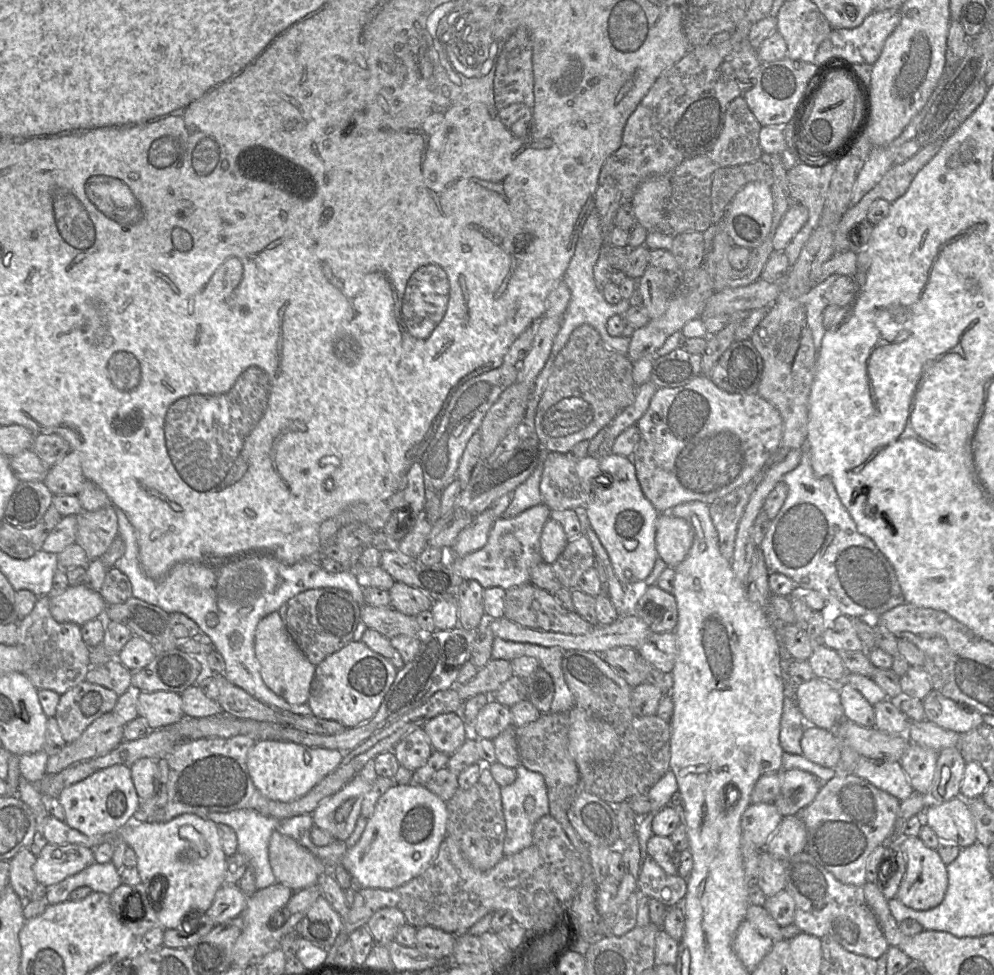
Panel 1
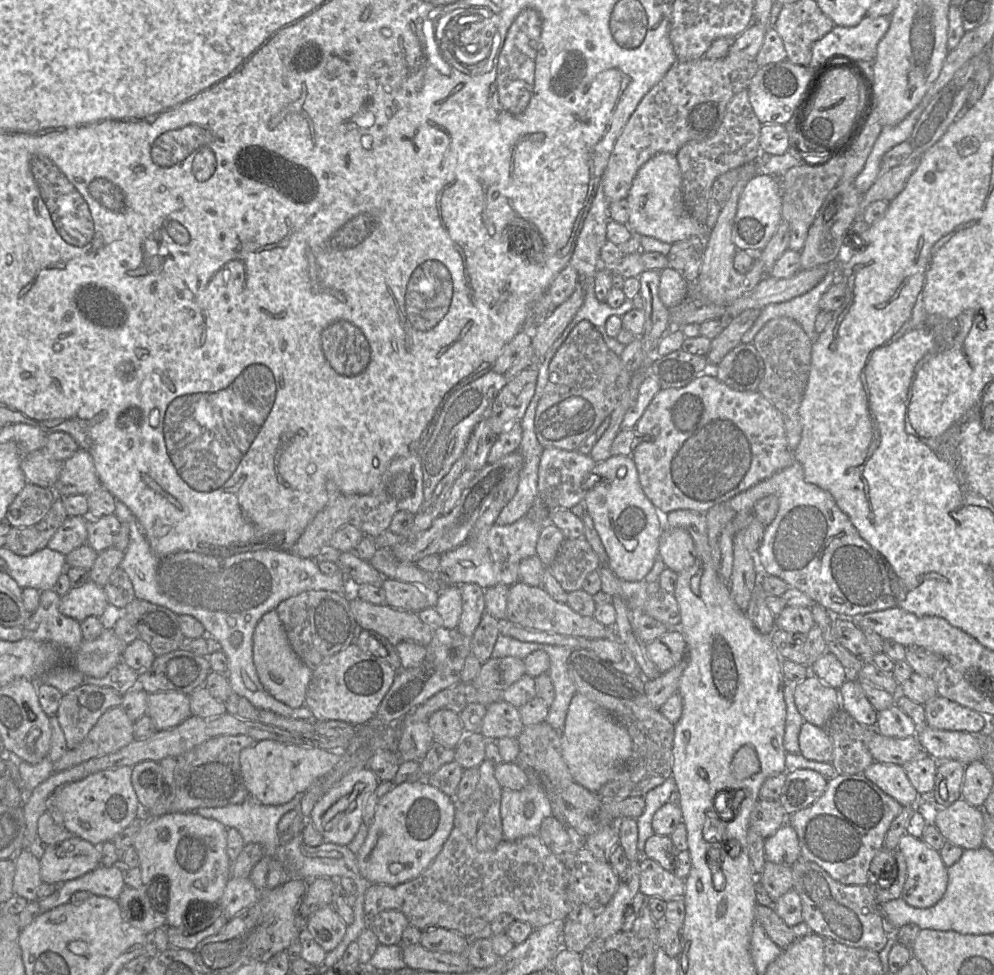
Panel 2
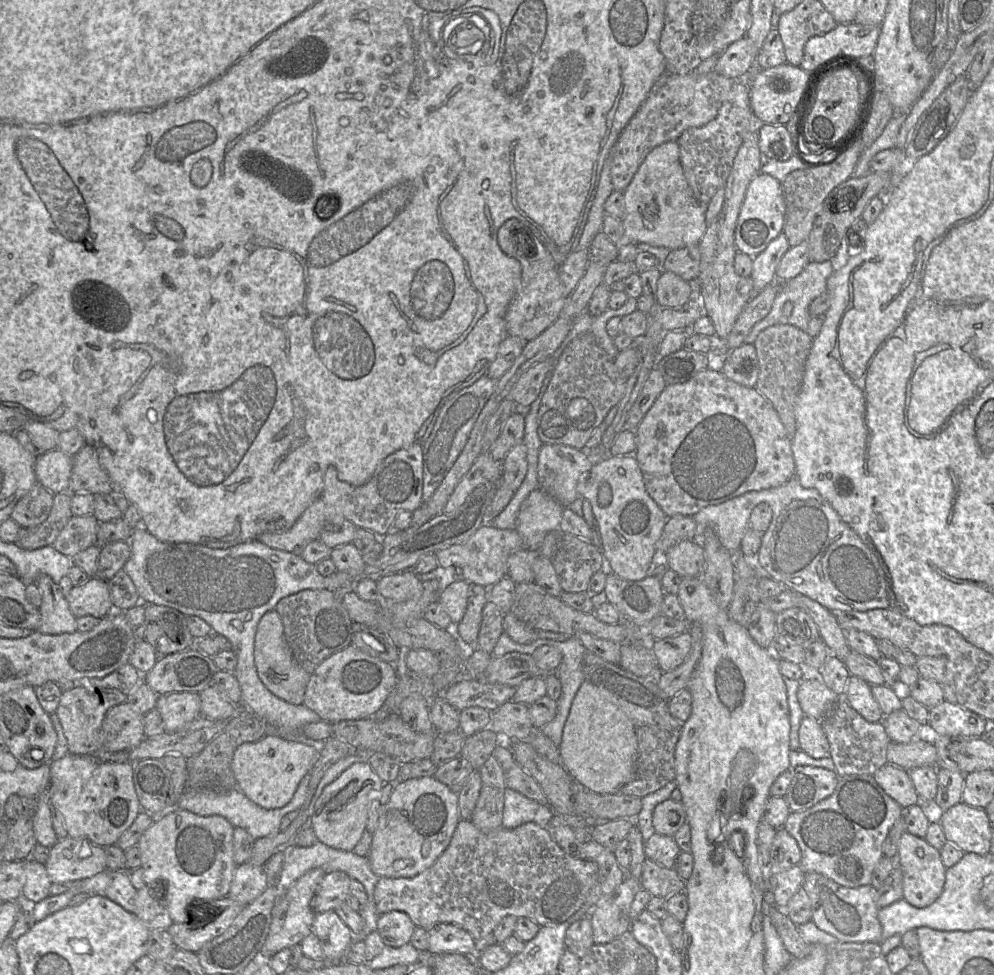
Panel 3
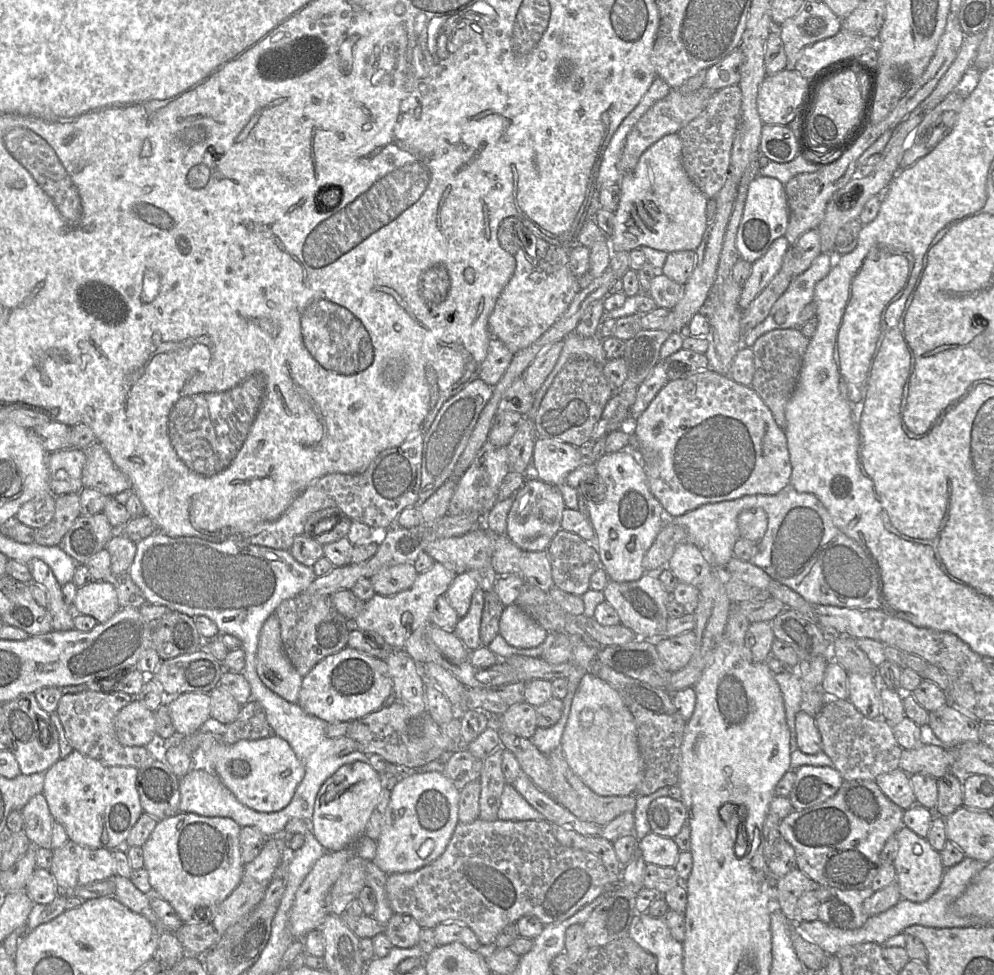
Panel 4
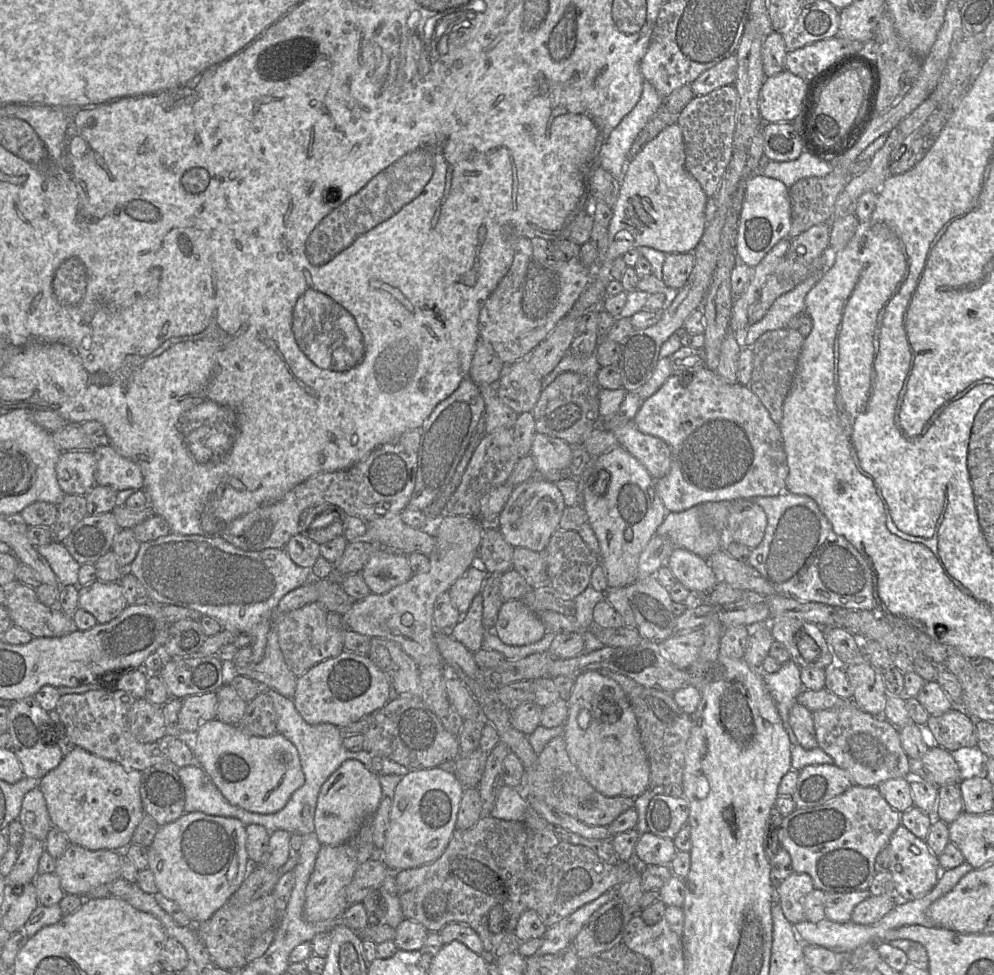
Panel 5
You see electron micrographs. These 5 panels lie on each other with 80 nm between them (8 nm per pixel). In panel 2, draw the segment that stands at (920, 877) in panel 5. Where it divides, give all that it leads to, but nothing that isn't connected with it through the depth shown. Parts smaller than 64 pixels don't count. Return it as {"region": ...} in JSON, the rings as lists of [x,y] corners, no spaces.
{"region":[[[905,833],[898,843],[903,854],[907,873],[901,898],[915,908],[935,905],[944,895],[947,882],[947,867],[939,851],[928,846],[922,838]]]}

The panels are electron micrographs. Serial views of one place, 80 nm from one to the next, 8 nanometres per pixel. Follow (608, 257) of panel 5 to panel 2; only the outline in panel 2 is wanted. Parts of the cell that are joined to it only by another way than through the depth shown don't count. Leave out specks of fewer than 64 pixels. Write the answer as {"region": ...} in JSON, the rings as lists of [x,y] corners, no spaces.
{"region":[[[659,153],[644,163],[638,170],[626,199],[629,204],[627,226],[633,233],[670,244],[691,236],[700,236],[705,239],[706,247],[711,229],[694,219],[684,205],[682,175],[676,154]]]}

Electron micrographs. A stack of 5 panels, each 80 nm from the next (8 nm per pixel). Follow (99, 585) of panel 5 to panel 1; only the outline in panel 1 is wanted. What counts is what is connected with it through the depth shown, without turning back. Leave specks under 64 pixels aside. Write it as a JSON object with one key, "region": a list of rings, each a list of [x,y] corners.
{"region":[[[69,585],[65,591],[51,594],[49,602],[50,613],[57,622],[79,626],[99,617],[106,605],[99,592],[84,585]]]}

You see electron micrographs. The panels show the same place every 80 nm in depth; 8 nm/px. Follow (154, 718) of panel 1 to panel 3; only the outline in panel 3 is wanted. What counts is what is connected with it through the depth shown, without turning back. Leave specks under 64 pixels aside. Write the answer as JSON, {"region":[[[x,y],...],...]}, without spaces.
{"region":[[[172,692],[159,695],[155,709],[159,712],[165,732],[176,732],[201,715],[199,693]]]}

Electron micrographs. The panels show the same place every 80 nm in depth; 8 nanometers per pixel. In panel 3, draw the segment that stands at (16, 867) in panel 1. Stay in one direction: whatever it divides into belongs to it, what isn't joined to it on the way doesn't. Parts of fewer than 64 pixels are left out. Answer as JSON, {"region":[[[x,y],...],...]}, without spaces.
{"region":[[[32,858],[24,861],[25,883],[22,890],[22,901],[26,905],[35,904],[49,896],[52,884],[44,864]]]}

